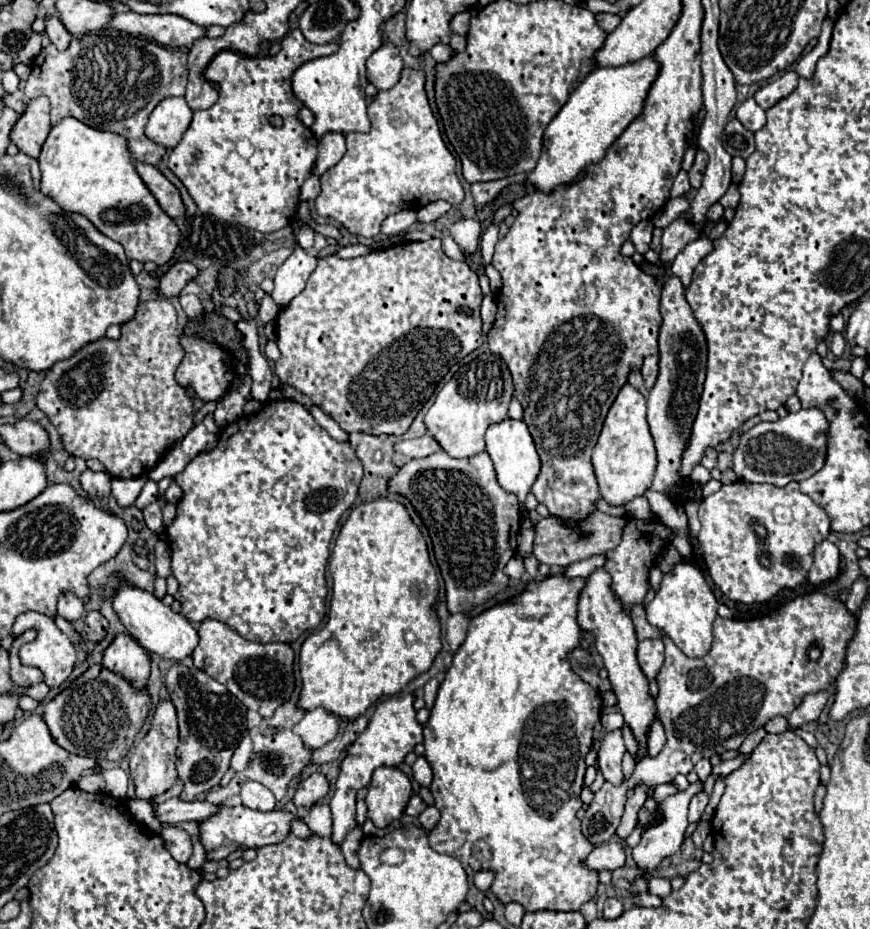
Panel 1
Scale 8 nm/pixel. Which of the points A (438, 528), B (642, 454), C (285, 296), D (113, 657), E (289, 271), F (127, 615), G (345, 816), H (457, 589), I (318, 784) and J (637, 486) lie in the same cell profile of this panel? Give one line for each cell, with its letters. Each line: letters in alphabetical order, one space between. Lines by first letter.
A H
B J
C E
D
F
G
I

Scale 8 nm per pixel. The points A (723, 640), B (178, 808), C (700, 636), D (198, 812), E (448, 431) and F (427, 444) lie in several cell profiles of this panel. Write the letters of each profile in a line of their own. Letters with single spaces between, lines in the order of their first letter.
A
B D
C
E
F

